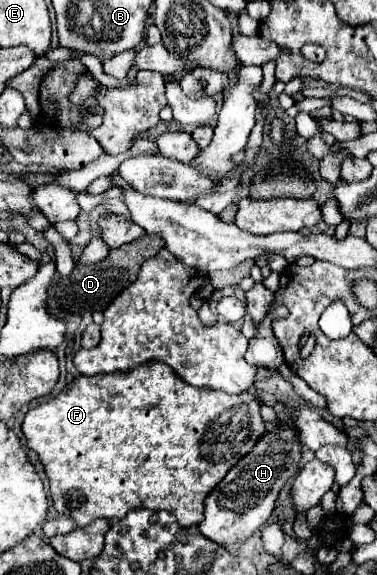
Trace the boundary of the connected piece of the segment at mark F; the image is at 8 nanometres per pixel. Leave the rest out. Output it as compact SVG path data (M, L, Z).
M145 362L145 366L135 366L135 370L127 370L123 374L79 376L77 380L69 382L53 400L49 400L49 402L45 402L37 408L31 408L25 414L25 420L23 420L23 434L27 438L27 448L37 452L37 456L39 456L43 468L45 468L45 474L47 474L49 484L51 484L49 492L51 492L55 510L59 514L73 518L79 528L89 526L97 518L121 520L133 508L167 510L177 518L179 526L183 526L183 528L199 524L203 520L203 500L207 498L207 494L225 478L225 474L231 470L231 466L235 466L235 462L239 462L239 458L243 458L249 450L255 448L255 442L259 442L259 438L263 438L265 432L267 432L267 424L261 416L261 404L259 404L257 396L253 396L249 392L227 394L227 392L221 392L221 390L187 386L169 366L165 366L165 362Z

